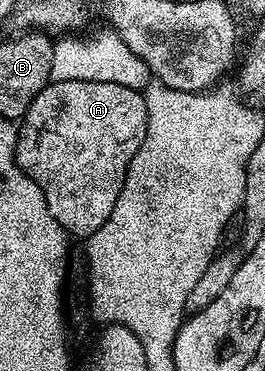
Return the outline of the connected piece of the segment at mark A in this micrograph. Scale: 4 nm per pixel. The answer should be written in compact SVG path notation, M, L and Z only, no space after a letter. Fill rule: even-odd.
M82 79L51 80L34 103L30 103L19 122L16 162L30 179L34 179L34 183L38 183L42 195L46 195L50 215L58 219L64 232L73 238L87 239L106 223L106 219L110 219L126 171L134 155L138 155L138 147L142 147L142 139L146 139L146 99L141 90L121 87L118 83L94 83Z

